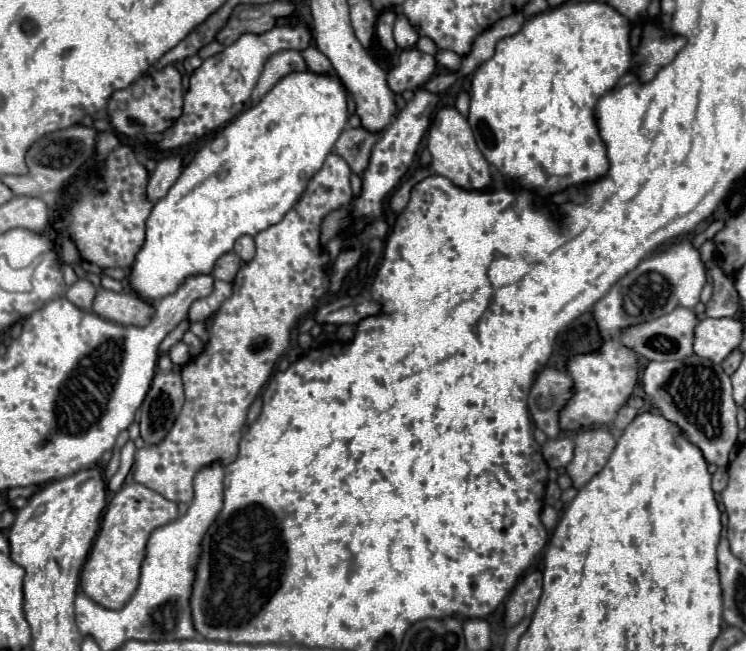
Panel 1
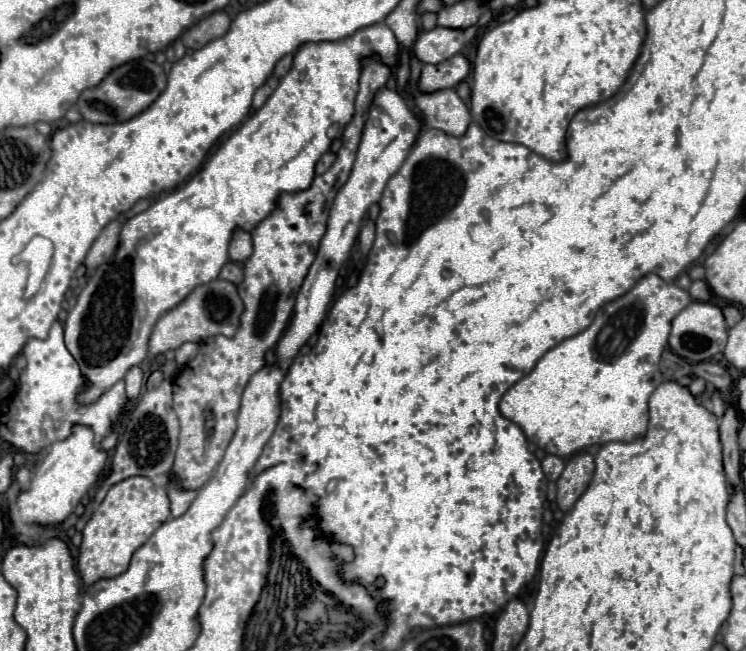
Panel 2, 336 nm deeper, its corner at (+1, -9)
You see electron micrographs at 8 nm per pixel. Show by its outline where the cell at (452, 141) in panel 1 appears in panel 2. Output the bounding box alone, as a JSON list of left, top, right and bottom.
[416,88,472,136]

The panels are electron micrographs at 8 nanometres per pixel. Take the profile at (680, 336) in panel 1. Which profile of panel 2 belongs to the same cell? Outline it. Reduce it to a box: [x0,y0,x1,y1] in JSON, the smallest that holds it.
[670,302,728,362]

